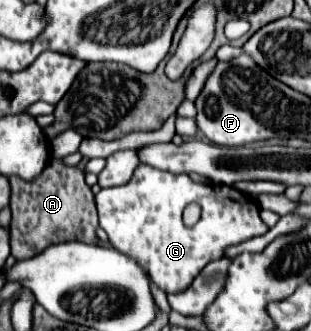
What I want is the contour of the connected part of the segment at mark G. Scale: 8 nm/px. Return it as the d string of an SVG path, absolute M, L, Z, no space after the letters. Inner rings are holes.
M139 165L135 169L135 175L131 177L131 183L101 189L95 195L95 203L99 211L99 227L103 227L103 231L109 235L111 245L117 251L123 251L125 255L139 259L139 263L147 267L147 273L151 275L151 279L165 293L179 293L187 289L193 283L195 275L199 275L199 271L207 263L223 257L223 251L227 247L269 231L269 227L259 217L259 205L255 203L255 199L247 197L239 189L233 189L229 185L219 185L219 191L217 191L217 185L213 183L207 183L207 185L195 183L191 181L189 175L173 175L167 171L153 169L149 165ZM191 203L197 203L201 207L201 217L193 227L187 227L183 225L181 215L183 215L183 209Z

